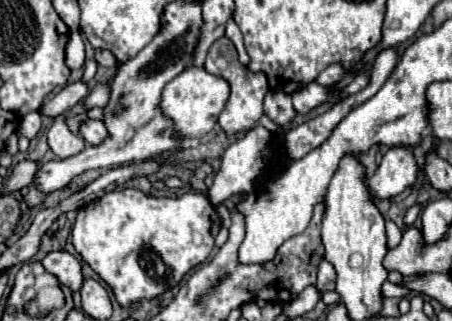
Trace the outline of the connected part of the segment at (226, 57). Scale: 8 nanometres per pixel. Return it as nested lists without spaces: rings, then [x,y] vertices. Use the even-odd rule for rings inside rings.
[[[226,36],[218,38],[218,40],[210,46],[204,68],[206,68],[210,74],[218,74],[218,76],[226,78],[228,84],[230,84],[230,90],[232,90],[232,92],[230,92],[230,98],[228,98],[228,102],[226,102],[226,108],[222,110],[222,114],[220,114],[220,118],[218,118],[220,128],[222,128],[228,136],[236,136],[236,134],[242,134],[242,132],[254,128],[254,126],[258,124],[260,116],[262,116],[262,100],[264,100],[266,92],[268,92],[266,76],[254,74],[254,72],[246,70],[246,68],[238,62],[236,48],[234,48],[234,44],[232,44]]]

